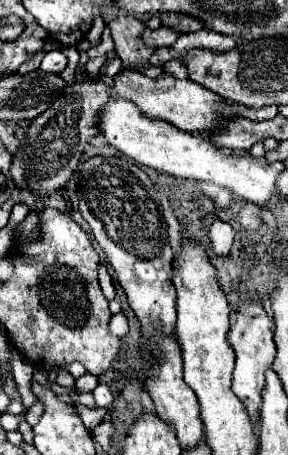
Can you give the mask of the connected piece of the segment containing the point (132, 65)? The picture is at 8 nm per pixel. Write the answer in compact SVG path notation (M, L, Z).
M118 17L108 23L112 39L116 41L116 53L122 59L126 69L134 69L150 79L160 77L164 71L158 65L150 65L150 57L154 49L148 49L144 41L140 41L140 33L144 31L144 23L134 17Z

